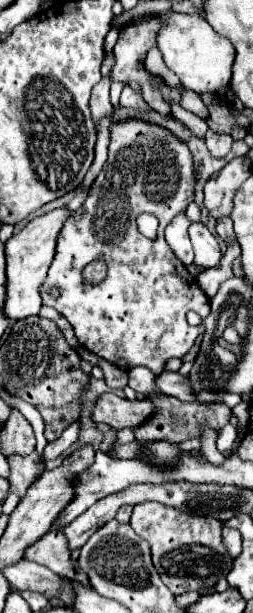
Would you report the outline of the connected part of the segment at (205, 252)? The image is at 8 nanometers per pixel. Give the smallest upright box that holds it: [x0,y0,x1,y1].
[189,222,223,268]

